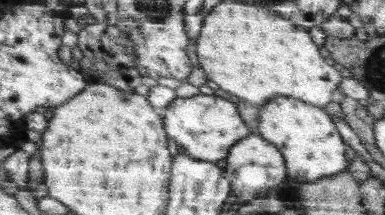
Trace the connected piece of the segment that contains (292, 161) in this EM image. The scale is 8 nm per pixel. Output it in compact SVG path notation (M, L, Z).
M278 96L270 100L266 106L260 109L259 115L259 133L262 133L268 141L277 145L287 159L287 166L289 171L289 178L296 184L316 182L338 175L344 172L348 165L348 157L346 157L346 141L340 135L336 123L330 113L325 108L314 105L292 96Z

